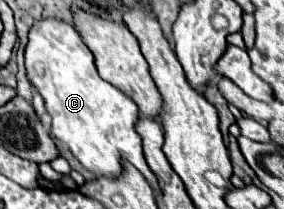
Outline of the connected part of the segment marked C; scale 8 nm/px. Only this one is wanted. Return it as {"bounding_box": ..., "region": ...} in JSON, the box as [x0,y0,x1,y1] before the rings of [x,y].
{"bounding_box":[25,20,157,188],"region":[[[39,20],[29,32],[25,46],[27,80],[43,96],[45,108],[53,120],[53,136],[61,140],[71,154],[95,176],[119,178],[123,162],[133,164],[157,188],[157,178],[143,156],[143,140],[135,126],[141,118],[137,104],[97,74],[95,58],[77,30],[61,20]]]}

